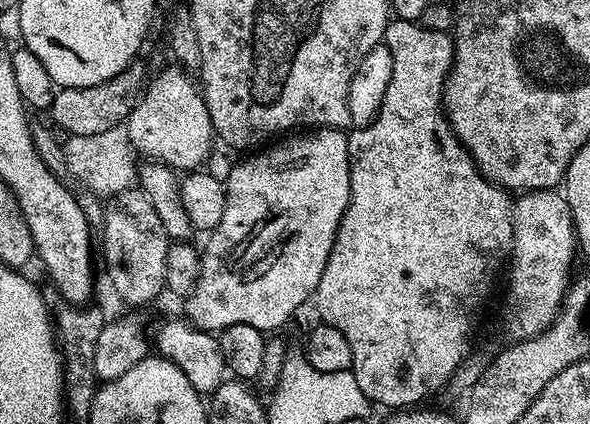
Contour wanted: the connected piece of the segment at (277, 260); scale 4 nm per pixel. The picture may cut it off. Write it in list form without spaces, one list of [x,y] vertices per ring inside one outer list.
[[[316,128],[311,132],[304,132],[301,138],[293,142],[280,142],[277,146],[269,145],[269,150],[261,149],[252,152],[249,158],[244,158],[233,165],[226,179],[226,193],[224,196],[224,211],[222,220],[218,220],[216,227],[207,235],[208,243],[200,250],[200,275],[192,293],[187,295],[188,310],[192,314],[212,314],[212,322],[216,328],[223,328],[230,324],[250,324],[250,328],[258,328],[265,332],[276,332],[279,326],[284,326],[292,318],[292,313],[315,295],[318,284],[322,280],[322,272],[326,268],[326,260],[330,256],[330,248],[334,244],[334,236],[338,232],[338,224],[348,207],[350,200],[350,160],[348,159],[348,134],[342,130],[331,128]]]

